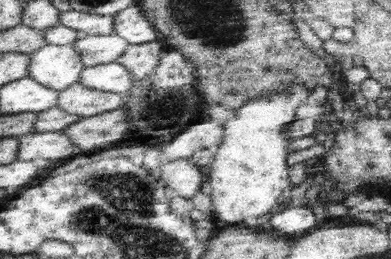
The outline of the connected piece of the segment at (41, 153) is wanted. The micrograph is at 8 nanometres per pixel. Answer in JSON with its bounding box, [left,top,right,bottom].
[17,132,83,161]

